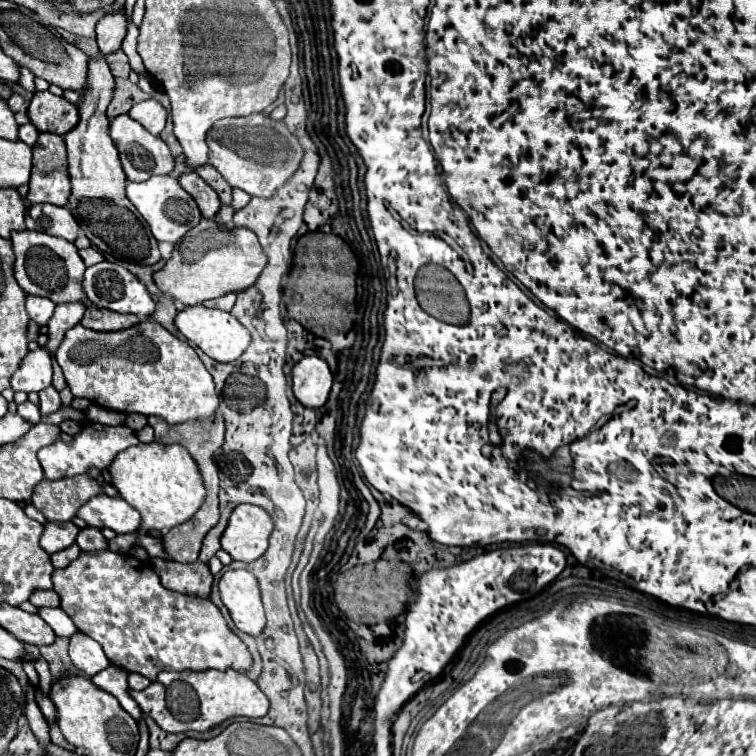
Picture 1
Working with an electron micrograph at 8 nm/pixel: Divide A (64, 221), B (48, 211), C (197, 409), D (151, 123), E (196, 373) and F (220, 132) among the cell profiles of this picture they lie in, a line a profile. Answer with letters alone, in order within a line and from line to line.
A B
C E
D
F

